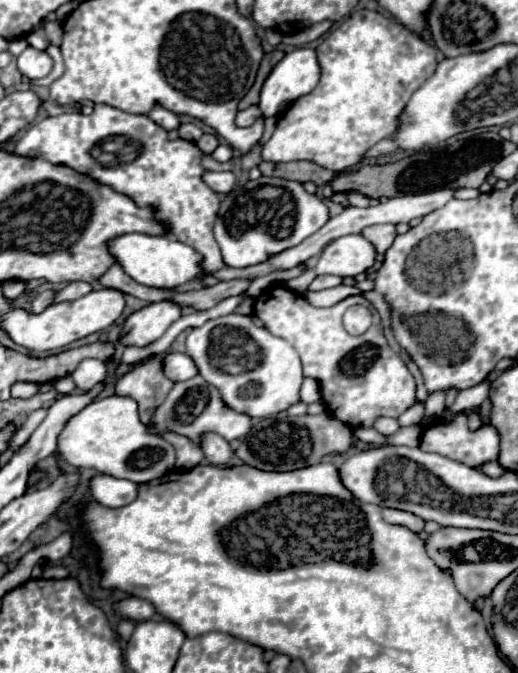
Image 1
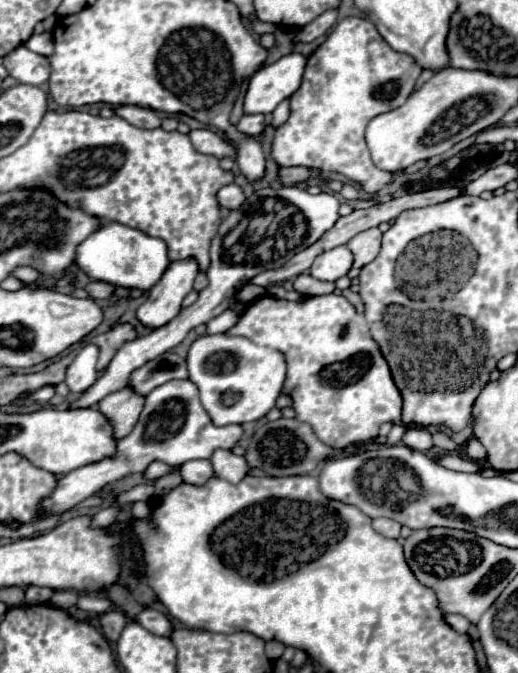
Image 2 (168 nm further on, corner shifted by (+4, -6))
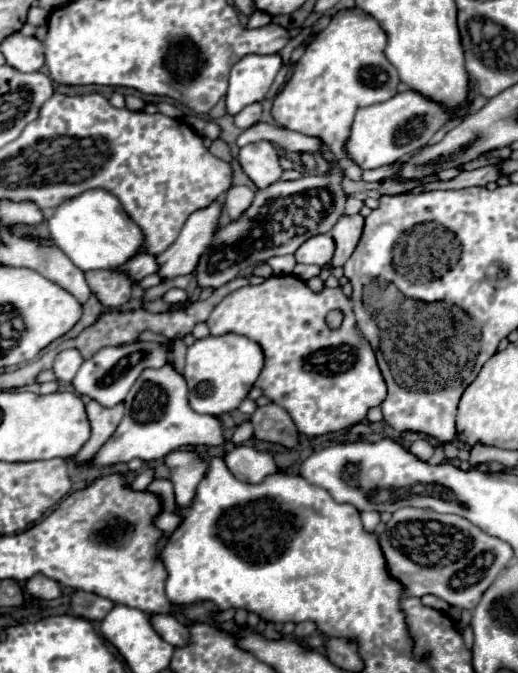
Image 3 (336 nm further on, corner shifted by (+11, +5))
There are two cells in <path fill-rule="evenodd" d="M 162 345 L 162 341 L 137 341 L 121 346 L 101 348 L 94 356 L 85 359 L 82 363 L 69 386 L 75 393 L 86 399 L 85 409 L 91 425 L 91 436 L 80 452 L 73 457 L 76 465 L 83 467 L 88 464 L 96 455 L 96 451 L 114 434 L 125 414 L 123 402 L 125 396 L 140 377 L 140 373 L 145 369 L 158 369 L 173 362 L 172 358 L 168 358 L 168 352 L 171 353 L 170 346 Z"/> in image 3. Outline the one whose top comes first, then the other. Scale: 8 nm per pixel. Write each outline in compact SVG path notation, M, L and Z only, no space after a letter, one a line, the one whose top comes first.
M137 341L101 348L94 356L85 359L69 386L84 399L94 399L104 407L116 407L116 404L125 400L141 372L145 369L162 368L173 362L172 358L168 358L168 352L171 353L170 346L162 345L162 341Z
M86 399L85 409L91 425L91 436L73 457L76 465L82 467L92 460L96 451L114 434L125 414L124 402L119 402L116 407L104 407L94 399Z

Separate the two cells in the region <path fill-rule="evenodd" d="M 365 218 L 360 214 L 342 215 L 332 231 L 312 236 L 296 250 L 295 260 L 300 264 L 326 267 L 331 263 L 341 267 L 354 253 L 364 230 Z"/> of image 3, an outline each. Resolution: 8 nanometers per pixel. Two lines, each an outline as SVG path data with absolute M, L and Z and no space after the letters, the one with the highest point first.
M360 214L342 215L338 222L330 231L336 250L332 257L331 264L334 267L341 267L348 261L348 258L354 253L354 249L360 242L364 230L365 218Z
M329 232L319 236L312 236L293 255L297 263L326 267L331 263L335 250L336 243L334 243L334 239L332 239Z

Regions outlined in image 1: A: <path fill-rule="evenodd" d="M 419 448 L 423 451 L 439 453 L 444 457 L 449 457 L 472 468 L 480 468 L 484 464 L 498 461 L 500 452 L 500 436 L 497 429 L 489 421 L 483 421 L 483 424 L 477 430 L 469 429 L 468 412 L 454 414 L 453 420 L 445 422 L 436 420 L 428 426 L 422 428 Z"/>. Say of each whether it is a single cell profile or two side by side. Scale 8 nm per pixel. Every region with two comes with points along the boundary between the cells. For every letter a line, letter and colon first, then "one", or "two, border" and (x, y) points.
A: one

